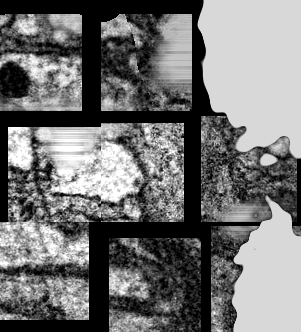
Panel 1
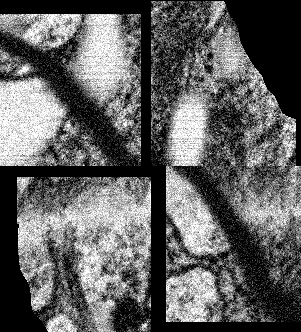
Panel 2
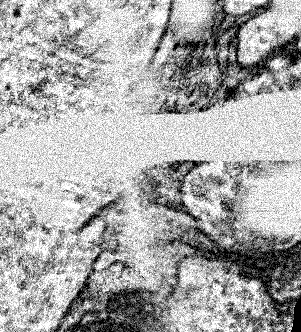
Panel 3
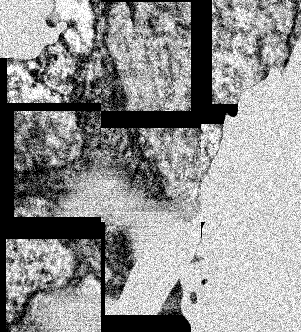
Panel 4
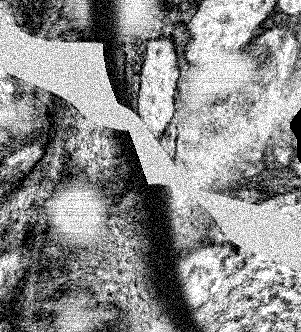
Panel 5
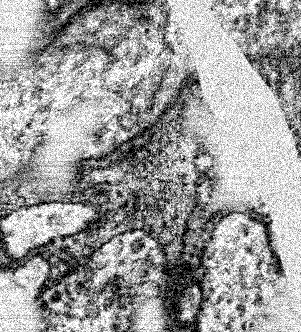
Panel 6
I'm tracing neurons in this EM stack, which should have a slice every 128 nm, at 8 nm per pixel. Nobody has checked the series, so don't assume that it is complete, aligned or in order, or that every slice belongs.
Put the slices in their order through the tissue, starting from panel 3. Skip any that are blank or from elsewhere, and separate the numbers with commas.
3, 4, 6, 5, 2, 1

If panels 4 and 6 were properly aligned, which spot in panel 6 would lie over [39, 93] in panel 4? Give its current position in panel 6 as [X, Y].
[101, 258]

